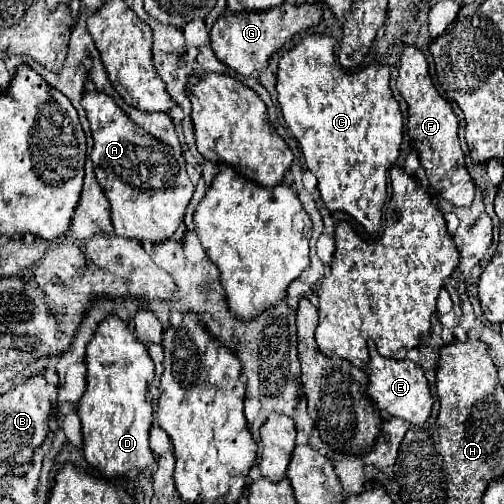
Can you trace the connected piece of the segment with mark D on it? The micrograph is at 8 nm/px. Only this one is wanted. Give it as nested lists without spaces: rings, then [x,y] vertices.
[[[108,317],[98,325],[92,341],[86,347],[86,367],[88,387],[76,405],[82,423],[86,461],[90,463],[90,467],[98,469],[100,475],[106,479],[116,479],[118,473],[130,473],[132,469],[144,473],[156,463],[156,457],[148,445],[148,435],[152,427],[152,399],[148,387],[154,381],[154,363],[146,347],[132,335],[128,323],[118,317]]]

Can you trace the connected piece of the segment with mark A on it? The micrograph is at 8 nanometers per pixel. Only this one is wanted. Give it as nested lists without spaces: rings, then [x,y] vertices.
[[[86,93],[82,101],[90,127],[92,127],[92,137],[94,137],[94,149],[92,149],[92,161],[94,161],[94,173],[96,179],[106,193],[110,201],[110,211],[112,211],[112,223],[116,229],[116,235],[132,239],[132,241],[152,241],[152,243],[164,243],[168,241],[176,229],[180,227],[186,209],[190,205],[194,185],[188,177],[186,161],[180,153],[170,149],[170,145],[164,145],[150,133],[144,133],[138,125],[132,125],[126,117],[126,113],[108,97],[106,93]]]

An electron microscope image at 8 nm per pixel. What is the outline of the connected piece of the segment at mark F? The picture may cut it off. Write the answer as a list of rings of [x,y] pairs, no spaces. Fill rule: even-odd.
[[[406,47],[400,59],[400,75],[396,83],[400,95],[408,103],[408,135],[412,149],[418,151],[420,163],[426,171],[426,177],[434,191],[442,195],[454,207],[468,207],[474,201],[474,183],[466,171],[464,153],[458,141],[458,117],[452,111],[450,103],[440,97],[432,77],[428,73],[426,57],[416,47]]]

